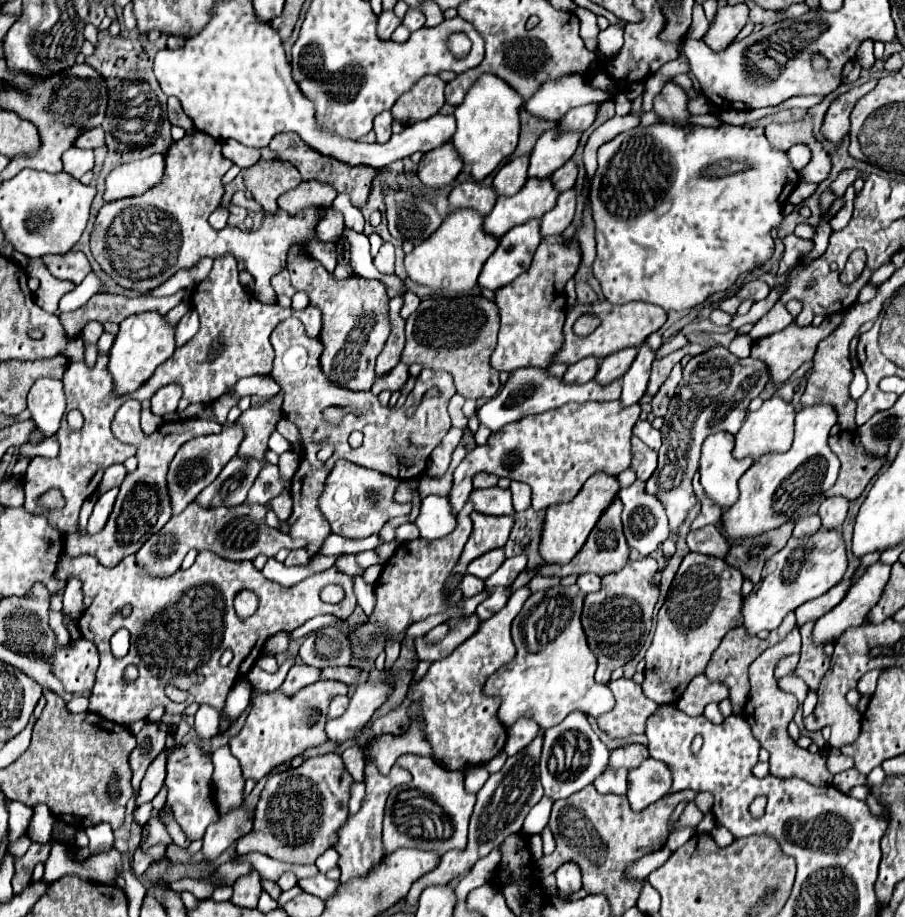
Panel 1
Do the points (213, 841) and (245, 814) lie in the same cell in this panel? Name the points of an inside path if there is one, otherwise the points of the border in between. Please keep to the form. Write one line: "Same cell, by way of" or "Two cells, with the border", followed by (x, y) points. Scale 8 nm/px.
Same cell, by way of (230, 826)

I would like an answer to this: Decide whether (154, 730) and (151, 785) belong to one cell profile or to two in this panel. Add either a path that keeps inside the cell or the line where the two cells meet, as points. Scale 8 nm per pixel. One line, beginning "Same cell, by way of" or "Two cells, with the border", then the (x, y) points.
Two cells, with the border (137, 793), (139, 792), (140, 782), (145, 777), (149, 765), (166, 750)

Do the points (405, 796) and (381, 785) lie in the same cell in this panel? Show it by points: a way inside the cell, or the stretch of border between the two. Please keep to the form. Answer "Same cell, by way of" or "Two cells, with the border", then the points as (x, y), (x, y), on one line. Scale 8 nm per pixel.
Two cells, with the border (384, 855), (382, 824), (386, 802), (392, 790), (395, 790), (398, 786), (407, 785), (408, 782), (412, 781), (411, 773), (396, 764)

